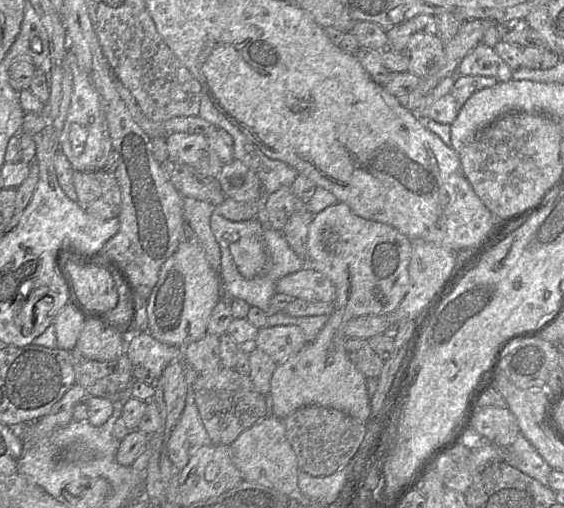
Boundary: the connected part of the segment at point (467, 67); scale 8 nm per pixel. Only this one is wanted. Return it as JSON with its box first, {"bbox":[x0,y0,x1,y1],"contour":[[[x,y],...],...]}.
{"bbox":[457,43,513,82],"contour":[[[480,43],[459,64],[457,74],[482,75],[492,77],[497,82],[506,82],[512,79],[513,70],[497,54],[494,47]]]}

